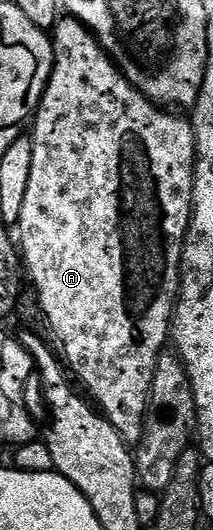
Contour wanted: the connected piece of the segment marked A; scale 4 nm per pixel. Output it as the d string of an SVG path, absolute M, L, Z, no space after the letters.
M62 17L57 20L57 26L51 32L53 41L53 71L49 74L49 84L45 86L45 96L41 99L41 106L35 112L35 118L32 120L33 132L31 138L33 140L33 156L31 157L31 182L27 184L27 198L23 200L23 213L16 223L16 230L21 230L21 239L19 235L19 251L23 256L23 267L33 278L31 283L32 290L36 291L39 301L43 305L43 313L47 313L47 321L50 329L53 330L56 342L61 342L61 347L65 350L63 359L66 364L85 382L87 390L93 394L92 402L99 408L100 414L104 415L109 420L111 426L119 432L121 438L126 444L135 445L140 441L141 435L145 432L145 411L149 408L149 390L151 389L151 381L153 380L153 370L157 364L157 358L161 356L162 351L166 350L167 344L171 339L171 328L173 326L173 313L177 309L177 296L181 294L181 254L185 248L185 238L189 232L189 223L193 219L193 174L197 171L197 142L195 141L195 133L193 132L193 124L188 118L185 119L184 114L174 113L172 110L166 109L156 103L152 103L139 88L133 86L125 74L122 73L120 67L109 58L109 54L101 48L101 42L98 41L96 35L89 28L83 26L78 19L72 17Z

